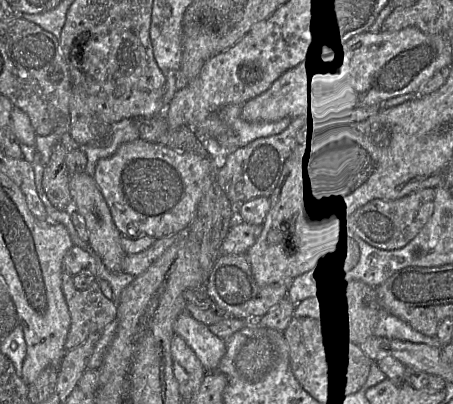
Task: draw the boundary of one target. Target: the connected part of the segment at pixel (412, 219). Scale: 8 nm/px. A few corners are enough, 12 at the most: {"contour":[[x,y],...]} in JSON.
{"contour":[[435,188],[372,200],[343,231],[400,249],[433,213]]}

